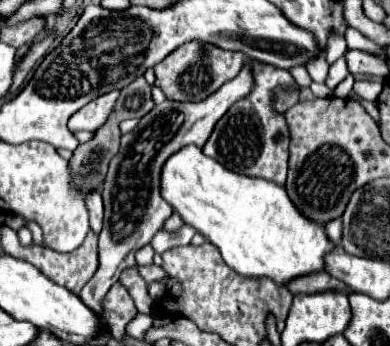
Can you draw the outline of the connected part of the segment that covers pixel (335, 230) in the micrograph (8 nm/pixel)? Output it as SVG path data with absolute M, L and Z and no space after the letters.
M335 219L335 221L327 223L325 229L327 229L327 237L329 237L333 243L339 245L339 239L341 239L341 233L343 233L343 221L341 221L341 219Z

